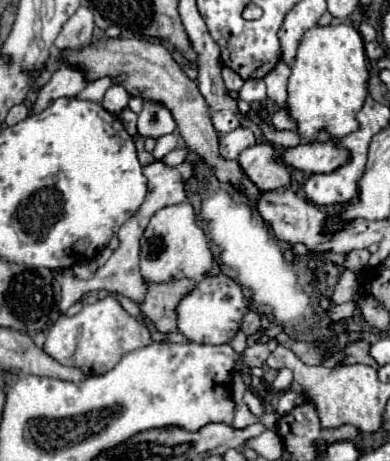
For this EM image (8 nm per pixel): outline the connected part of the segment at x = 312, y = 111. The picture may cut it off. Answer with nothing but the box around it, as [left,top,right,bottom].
[286,25,370,143]

